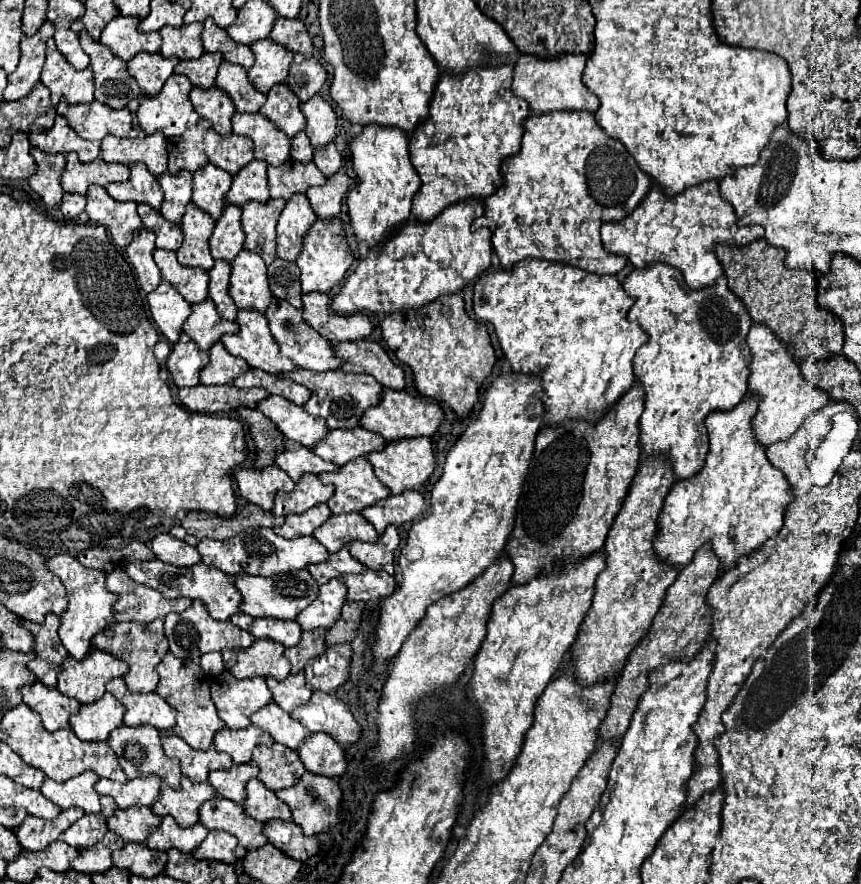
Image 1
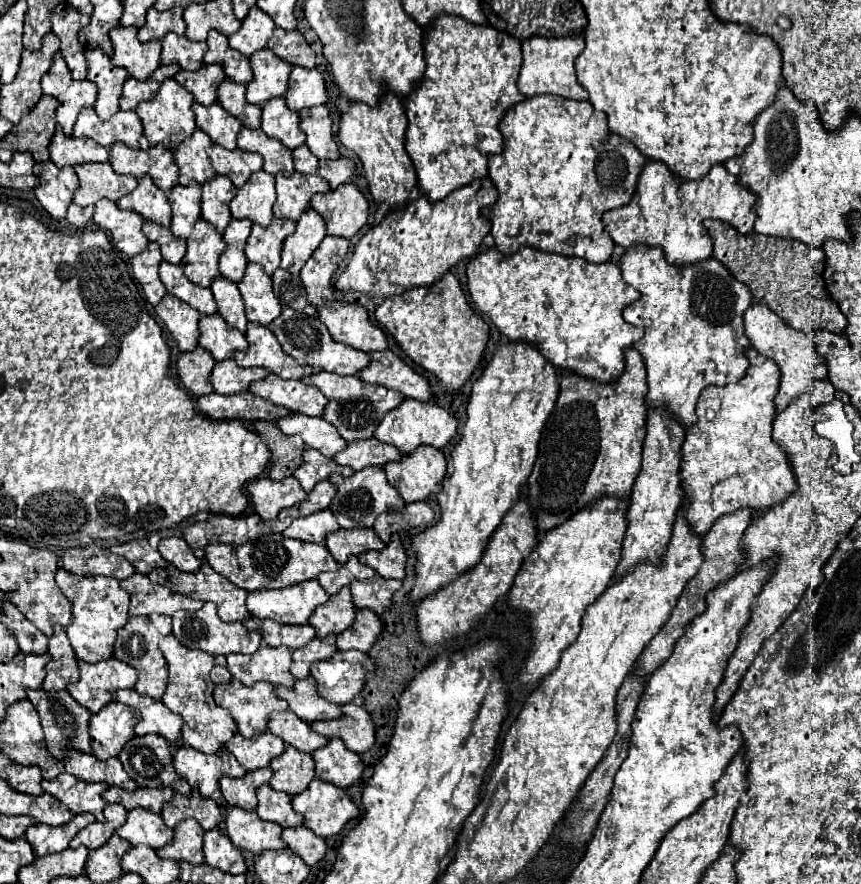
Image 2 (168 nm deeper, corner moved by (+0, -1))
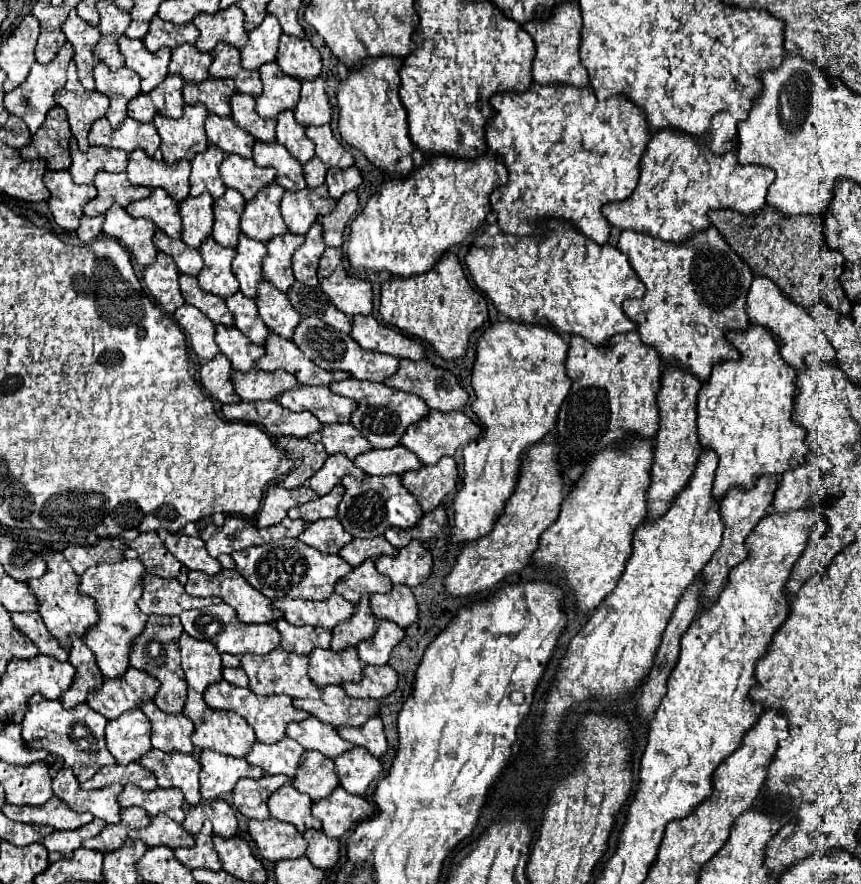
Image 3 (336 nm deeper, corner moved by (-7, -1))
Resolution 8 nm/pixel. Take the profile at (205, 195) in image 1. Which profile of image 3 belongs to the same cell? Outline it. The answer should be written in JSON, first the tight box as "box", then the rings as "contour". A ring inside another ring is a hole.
{"box":[213,189,245,247],"contour":[[[227,189],[223,197],[215,199],[213,203],[213,213],[215,213],[215,223],[213,223],[213,239],[223,245],[223,247],[235,247],[237,237],[241,233],[239,229],[239,217],[243,213],[245,199],[237,189]]]}

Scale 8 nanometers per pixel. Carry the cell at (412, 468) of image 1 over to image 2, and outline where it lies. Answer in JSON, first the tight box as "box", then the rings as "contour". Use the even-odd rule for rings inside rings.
{"box":[384,447,446,503],"contour":[[[422,447],[412,455],[404,455],[402,461],[394,461],[384,467],[388,481],[398,489],[406,503],[424,501],[438,489],[446,477],[446,459],[440,449]]]}

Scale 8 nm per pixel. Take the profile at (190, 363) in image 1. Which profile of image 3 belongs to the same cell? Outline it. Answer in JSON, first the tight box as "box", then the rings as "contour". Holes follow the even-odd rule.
{"box":[201,355,241,403],"contour":[[[217,355],[213,357],[211,361],[205,361],[201,365],[201,385],[221,403],[235,403],[235,401],[241,401],[237,395],[235,395],[235,389],[233,389],[233,383],[231,383],[231,361],[225,357],[225,355]]]}

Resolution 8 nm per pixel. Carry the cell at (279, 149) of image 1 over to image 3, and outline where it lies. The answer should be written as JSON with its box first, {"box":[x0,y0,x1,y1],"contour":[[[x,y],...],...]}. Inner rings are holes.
{"box":[253,141,305,191],"contour":[[[255,141],[253,147],[253,161],[259,167],[273,167],[277,169],[275,181],[289,191],[299,191],[305,189],[305,179],[303,179],[303,165],[277,141],[265,145],[263,141]]]}

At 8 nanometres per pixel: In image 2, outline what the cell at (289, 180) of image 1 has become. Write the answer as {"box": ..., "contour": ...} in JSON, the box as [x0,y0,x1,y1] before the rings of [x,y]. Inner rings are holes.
{"box":[274,173,330,221],"contour":[[[294,173],[292,177],[276,177],[276,193],[278,199],[274,203],[274,215],[280,219],[298,221],[298,217],[310,207],[310,197],[314,193],[328,193],[330,187],[322,181],[320,175],[302,177],[302,173]]]}

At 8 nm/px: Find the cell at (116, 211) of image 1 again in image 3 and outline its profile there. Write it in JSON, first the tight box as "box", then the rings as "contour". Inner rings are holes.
{"box":[103,205,157,267],"contour":[[[111,205],[109,211],[105,213],[103,233],[117,239],[139,265],[145,267],[155,261],[157,247],[151,241],[155,233],[153,221],[133,219],[123,207]]]}

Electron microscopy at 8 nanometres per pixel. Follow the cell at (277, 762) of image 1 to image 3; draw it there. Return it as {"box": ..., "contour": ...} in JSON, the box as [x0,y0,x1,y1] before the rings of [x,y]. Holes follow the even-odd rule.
{"box":[291,751,339,801],"contour":[[[305,751],[305,761],[301,761],[301,769],[297,771],[297,777],[291,779],[291,785],[317,801],[327,797],[339,785],[339,779],[331,759],[319,751]]]}

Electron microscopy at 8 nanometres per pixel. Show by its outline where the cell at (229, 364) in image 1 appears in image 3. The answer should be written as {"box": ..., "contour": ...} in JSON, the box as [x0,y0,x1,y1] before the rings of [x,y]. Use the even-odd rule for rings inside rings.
{"box":[231,369,297,401],"contour":[[[251,369],[249,373],[233,371],[231,381],[233,381],[235,393],[243,401],[275,399],[279,393],[297,387],[297,379],[291,373],[285,373],[283,369],[281,371],[275,369],[273,373],[259,371],[259,369]]]}

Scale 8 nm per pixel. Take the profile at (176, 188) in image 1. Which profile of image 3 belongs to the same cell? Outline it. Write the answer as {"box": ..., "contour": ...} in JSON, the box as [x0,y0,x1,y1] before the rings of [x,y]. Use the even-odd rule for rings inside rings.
{"box":[179,193,213,249],"contour":[[[201,193],[201,197],[187,197],[179,203],[179,213],[183,219],[181,239],[197,249],[209,235],[213,227],[213,197]]]}

